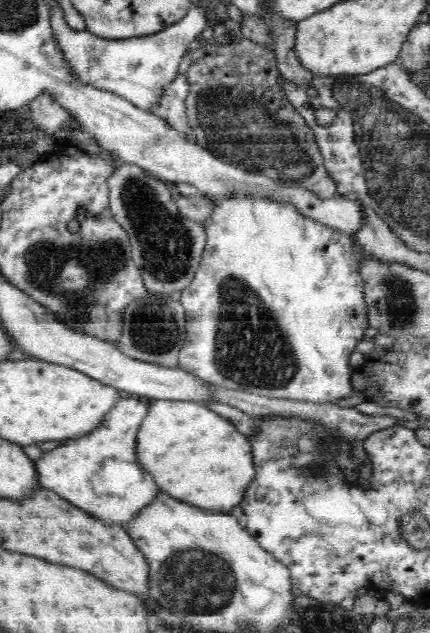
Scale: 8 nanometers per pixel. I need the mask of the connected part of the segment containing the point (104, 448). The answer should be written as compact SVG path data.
M123 396L116 401L107 414L102 418L100 423L89 432L82 433L79 436L65 440L65 444L57 448L43 453L37 460L34 460L37 480L39 480L40 487L47 488L57 495L62 496L64 500L71 502L74 506L85 510L93 517L98 517L103 520L115 521L115 524L120 524L123 528L127 528L128 521L136 516L141 509L147 508L149 504L156 498L156 494L160 491L151 477L140 464L137 468L121 468L125 472L125 476L119 472L111 474L109 470L119 470L115 468L105 468L105 460L121 460L121 462L133 462L137 460L136 455L136 436L139 432L139 427L147 416L148 408L146 401L133 396Z

